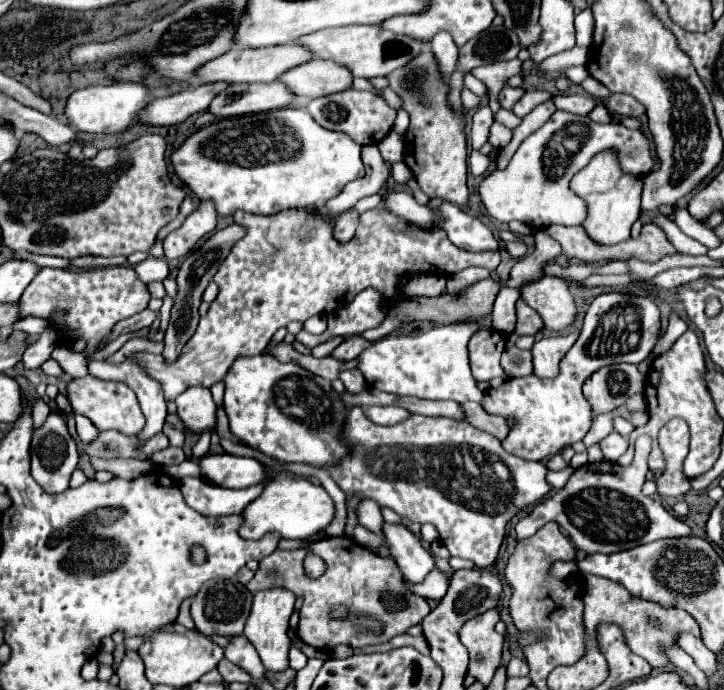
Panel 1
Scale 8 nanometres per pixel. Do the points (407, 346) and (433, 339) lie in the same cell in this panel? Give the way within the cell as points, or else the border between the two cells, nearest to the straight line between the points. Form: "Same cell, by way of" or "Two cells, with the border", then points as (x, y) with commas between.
Same cell, by way of (420, 342)

